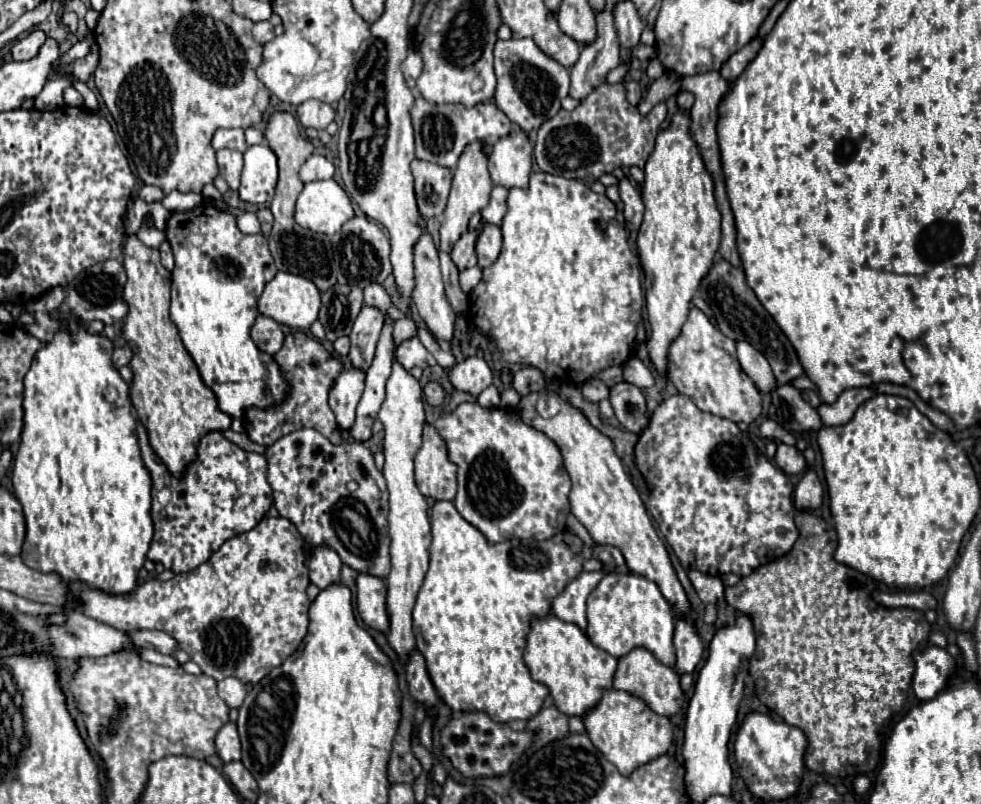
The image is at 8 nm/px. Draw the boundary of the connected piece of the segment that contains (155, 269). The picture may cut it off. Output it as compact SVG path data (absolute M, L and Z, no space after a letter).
M127 235L121 253L127 273L123 301L129 307L121 337L125 339L125 347L133 351L129 361L129 369L133 371L129 397L149 433L151 447L167 469L181 477L181 471L195 459L199 439L209 431L231 427L231 417L217 407L213 391L201 381L175 323L169 319L171 273L161 265L159 249L143 245L137 235Z

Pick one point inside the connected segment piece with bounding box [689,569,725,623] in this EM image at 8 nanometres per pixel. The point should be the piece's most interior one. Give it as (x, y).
(710, 589)

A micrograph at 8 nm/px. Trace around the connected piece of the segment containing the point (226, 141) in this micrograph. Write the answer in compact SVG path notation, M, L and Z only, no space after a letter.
M217 129L215 135L213 135L213 149L223 149L223 147L229 147L229 149L237 149L241 153L245 153L247 149L247 143L245 143L245 137L243 137L243 129Z

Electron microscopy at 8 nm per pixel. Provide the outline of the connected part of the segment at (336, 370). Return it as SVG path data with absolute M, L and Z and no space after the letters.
M293 331L285 335L285 343L281 351L275 353L275 361L281 365L283 375L291 383L293 393L289 393L289 401L285 401L279 409L275 407L269 411L249 409L245 413L245 433L249 433L249 439L263 447L269 447L291 431L297 431L301 427L311 427L323 433L333 445L341 445L343 443L341 429L335 421L333 411L327 405L327 393L335 377L341 373L341 361L333 357L317 339L313 337L309 339L303 331Z

